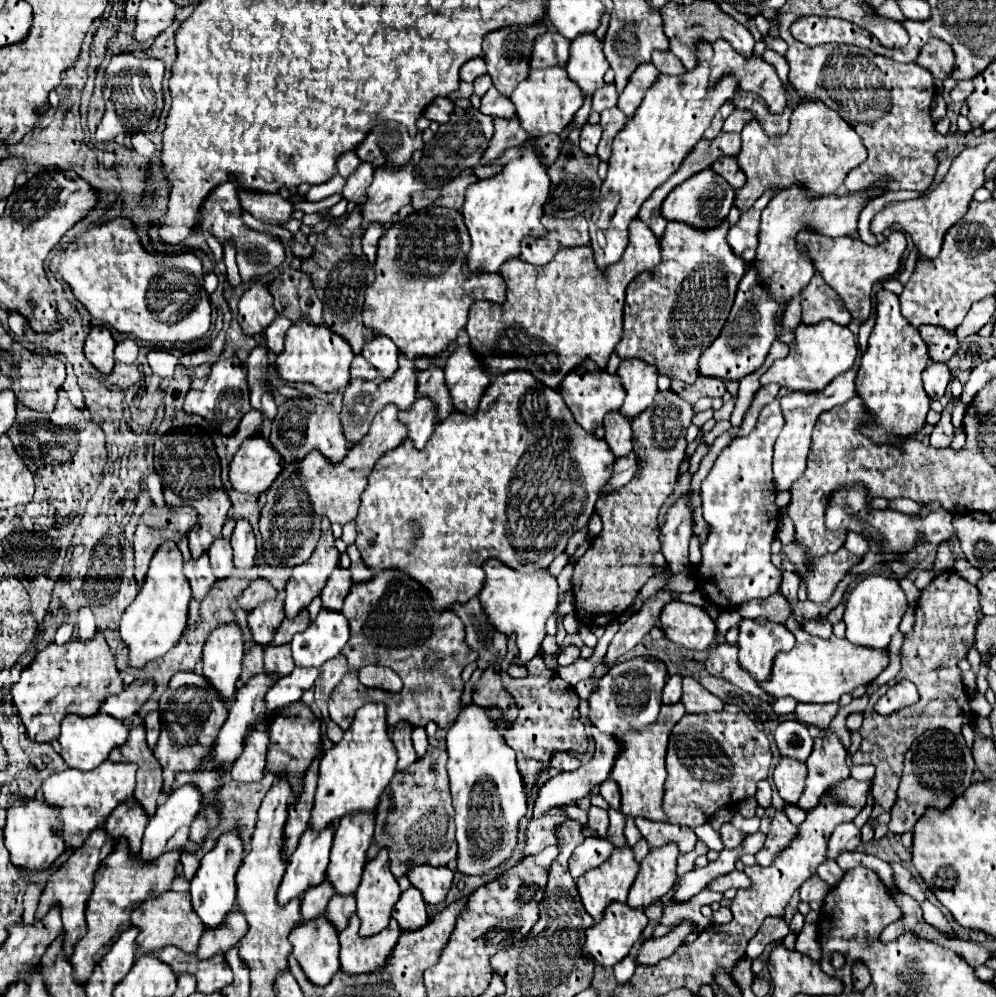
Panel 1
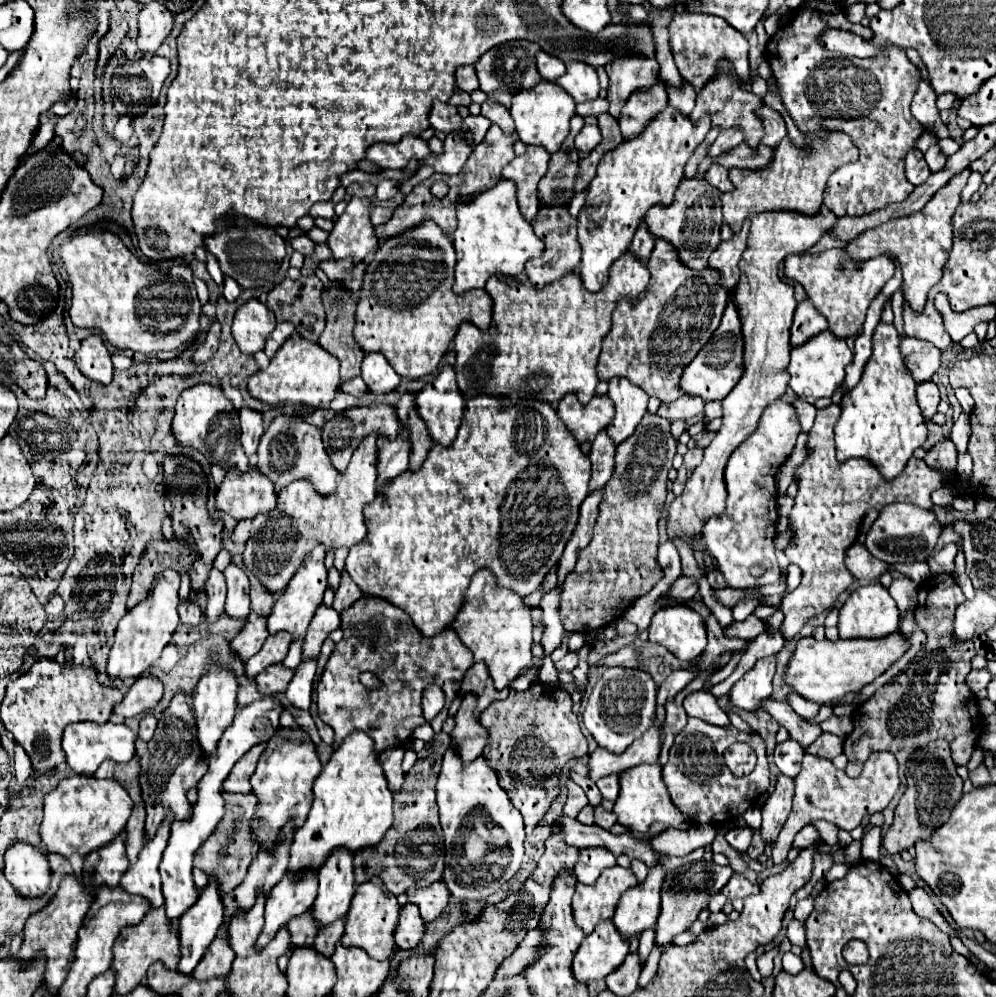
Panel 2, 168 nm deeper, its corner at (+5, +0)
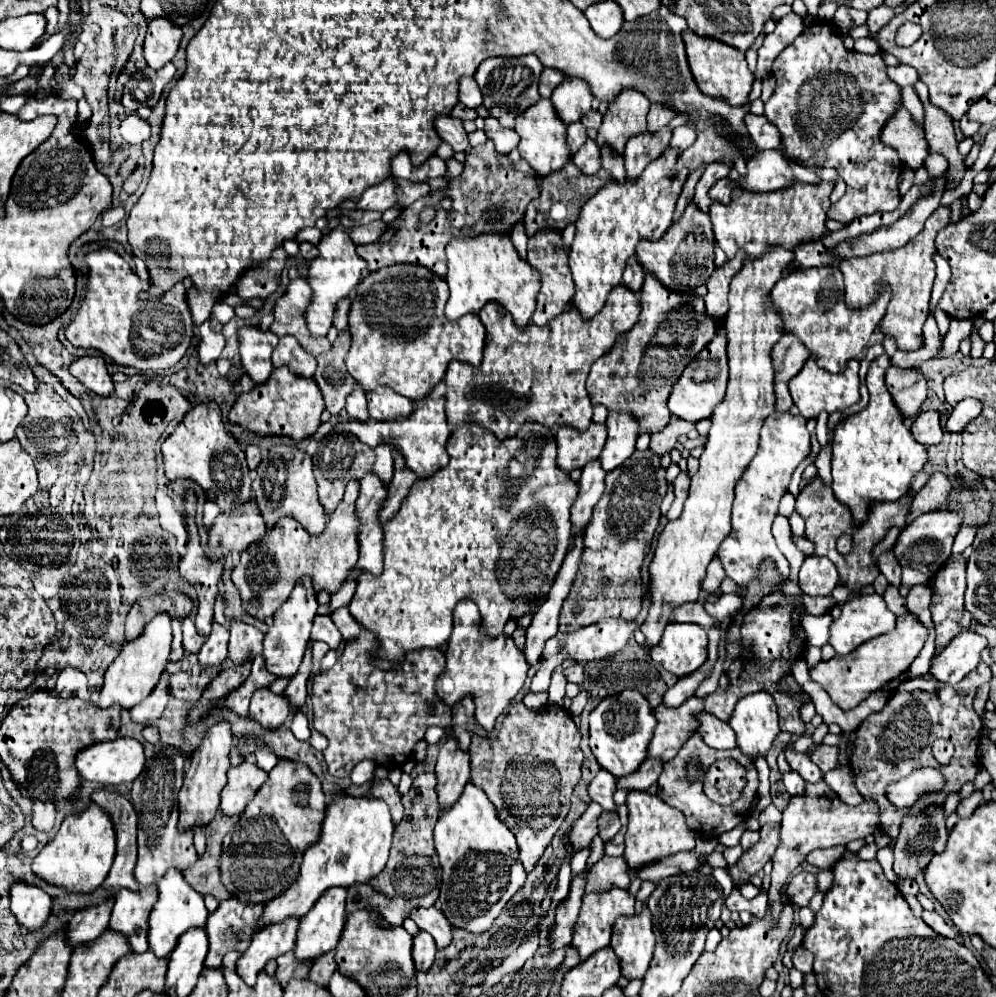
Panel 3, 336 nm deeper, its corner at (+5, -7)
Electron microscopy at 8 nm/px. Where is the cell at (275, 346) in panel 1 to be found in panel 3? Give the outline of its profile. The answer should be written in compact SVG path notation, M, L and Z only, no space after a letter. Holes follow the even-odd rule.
M285 335L285 337L279 339L277 347L273 349L273 365L275 367L287 365L297 375L311 377L315 373L317 361L315 361L315 357L311 353L307 353L301 347L301 343L293 335Z

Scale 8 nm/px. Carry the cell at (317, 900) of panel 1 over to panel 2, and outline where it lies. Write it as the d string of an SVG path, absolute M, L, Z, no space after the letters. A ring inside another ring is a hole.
M309 912L289 920L287 930L291 936L291 948L311 948L317 936L317 924Z

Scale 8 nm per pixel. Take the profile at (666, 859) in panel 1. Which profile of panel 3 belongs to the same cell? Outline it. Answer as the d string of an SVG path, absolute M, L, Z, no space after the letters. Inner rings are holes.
M643 903L641 913L619 917L613 925L611 947L621 963L621 973L629 979L643 977L655 949L655 933L651 925L651 911Z

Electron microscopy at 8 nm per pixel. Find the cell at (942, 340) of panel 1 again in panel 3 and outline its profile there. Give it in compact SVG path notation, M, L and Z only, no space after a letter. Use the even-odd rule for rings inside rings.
M891 365L887 369L885 381L887 381L887 389L891 397L895 399L903 415L913 417L921 411L921 405L927 397L927 381L925 381L925 375L917 367L901 369L901 367Z

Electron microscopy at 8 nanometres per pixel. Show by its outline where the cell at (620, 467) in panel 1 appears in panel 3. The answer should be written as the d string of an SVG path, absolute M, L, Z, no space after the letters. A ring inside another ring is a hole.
M577 531L573 535L573 545L569 549L569 553L565 555L565 561L553 581L551 591L545 595L543 605L539 607L539 611L535 613L529 629L527 629L527 643L525 643L525 657L529 661L529 665L535 665L541 659L541 651L543 645L549 637L553 637L557 633L559 627L559 611L561 611L561 603L565 601L577 569L579 569L579 561L583 555L583 531Z

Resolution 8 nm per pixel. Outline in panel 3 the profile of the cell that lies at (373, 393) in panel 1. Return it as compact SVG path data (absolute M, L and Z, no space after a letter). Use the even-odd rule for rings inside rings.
M333 435L327 439L327 447L323 455L315 457L315 479L319 483L319 499L327 513L335 511L339 501L343 499L345 485L349 479L363 479L367 471L377 471L379 477L389 483L393 475L393 451L387 443L379 443L377 447L367 447L353 435Z

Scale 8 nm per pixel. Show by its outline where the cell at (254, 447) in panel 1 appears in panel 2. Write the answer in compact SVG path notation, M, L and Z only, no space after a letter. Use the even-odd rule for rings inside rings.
M235 468L227 470L227 476L215 496L217 510L233 516L235 520L267 514L275 508L275 504L271 480L267 480L257 468L249 470L247 474L237 472Z

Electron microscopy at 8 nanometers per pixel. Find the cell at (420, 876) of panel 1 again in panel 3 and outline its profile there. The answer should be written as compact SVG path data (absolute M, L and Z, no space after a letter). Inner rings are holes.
M415 907L411 911L411 919L417 923L419 929L431 933L431 937L435 939L439 949L447 947L447 943L451 941L451 925L445 919L443 911L439 911L437 907L429 907L429 909Z

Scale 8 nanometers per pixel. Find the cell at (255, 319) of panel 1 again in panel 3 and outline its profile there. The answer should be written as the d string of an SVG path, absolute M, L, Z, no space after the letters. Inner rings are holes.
M255 325L241 327L237 331L239 337L239 353L241 365L245 373L253 379L253 383L263 383L273 371L271 365L271 351L279 343L273 331L263 331Z

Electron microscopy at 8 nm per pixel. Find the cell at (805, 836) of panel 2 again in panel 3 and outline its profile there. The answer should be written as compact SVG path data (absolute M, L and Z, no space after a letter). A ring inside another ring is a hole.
M831 847L831 849L817 849L811 853L811 865L817 865L821 869L833 869L831 865L837 863L837 859L841 859L845 847Z

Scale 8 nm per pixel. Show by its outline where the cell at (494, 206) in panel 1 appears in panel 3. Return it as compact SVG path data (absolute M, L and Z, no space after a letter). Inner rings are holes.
M483 231L477 237L455 237L445 249L447 253L447 283L451 297L445 307L447 319L459 319L467 313L479 313L487 301L497 301L511 311L517 325L531 323L535 297L539 293L539 271L517 253L509 235L501 231Z

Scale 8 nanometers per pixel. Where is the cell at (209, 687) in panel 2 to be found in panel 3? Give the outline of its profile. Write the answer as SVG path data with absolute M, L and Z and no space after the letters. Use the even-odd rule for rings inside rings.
M217 721L213 727L205 731L205 737L201 739L199 749L189 759L189 771L185 773L181 791L177 795L179 811L181 811L179 829L187 829L195 825L205 827L211 821L211 815L215 815L215 811L219 809L219 793L225 787L225 781L227 781L225 773L231 767L229 765L231 747L233 747L233 733L231 733L229 721Z

